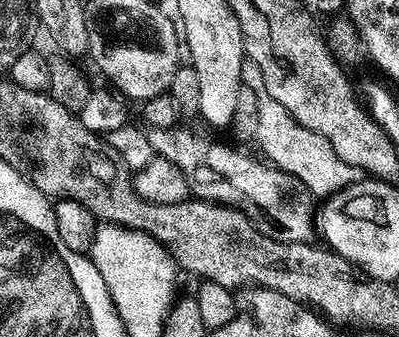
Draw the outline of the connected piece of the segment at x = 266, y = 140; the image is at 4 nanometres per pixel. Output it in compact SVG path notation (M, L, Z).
M243 64L242 83L254 88L259 97L259 125L256 136L258 136L258 145L262 148L261 156L269 164L283 169L288 175L292 175L300 183L304 183L310 196L315 199L331 197L333 193L340 192L344 187L363 180L363 169L352 163L344 163L344 159L340 159L340 155L336 155L336 151L332 151L328 139L324 139L320 135L316 135L316 131L308 131L308 127L296 123L296 119L292 119L292 115L288 115L288 111L284 111L284 107L280 107L280 103L276 103L276 99L272 99L266 86L264 69L250 64Z

